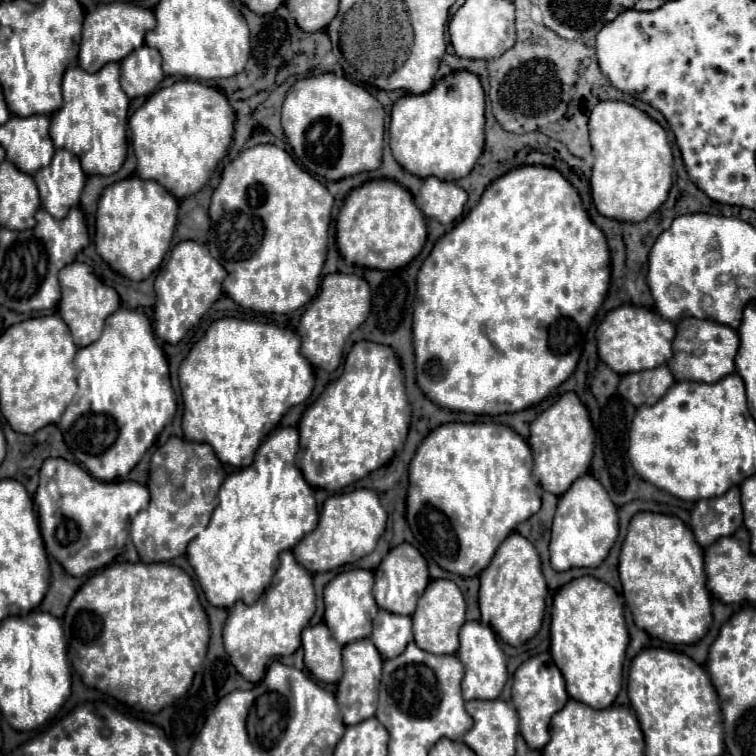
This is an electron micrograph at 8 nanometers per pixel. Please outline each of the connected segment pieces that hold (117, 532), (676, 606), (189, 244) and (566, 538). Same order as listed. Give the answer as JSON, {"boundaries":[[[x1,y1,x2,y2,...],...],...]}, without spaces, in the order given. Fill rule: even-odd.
{"boundaries":[[[49,457,43,461,39,469,39,487,33,499,39,513,39,527,41,527,47,553,53,555,67,573,79,577,79,575,85,575,87,571,93,571,111,563,123,551,125,541,129,537,133,515,137,515,149,505,149,489,135,481,103,483,71,461,65,461,61,457]],[[637,513,631,523,619,555,619,575,623,583,623,597,633,613,637,627,651,637,675,645,691,645,704,637,713,624,711,595,703,573,703,547,693,539,689,527,675,515,665,513]],[[181,241,173,247,167,263,155,277,155,333,159,339,175,345,183,335,207,313,207,309,221,297,221,281,225,269,211,257,209,249,195,241]],[[591,475,579,477,565,495,559,497,557,513,551,525,551,563,557,571,567,571,571,567,597,567,613,547,619,535,617,507,609,499,607,491]]]}

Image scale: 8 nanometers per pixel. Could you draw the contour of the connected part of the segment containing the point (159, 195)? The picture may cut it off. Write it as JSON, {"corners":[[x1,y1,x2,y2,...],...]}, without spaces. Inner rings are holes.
{"corners":[[137,175,121,179,101,193,97,207,95,247,97,253,121,275,131,281,147,279,163,261,177,225,179,201,157,181]]}

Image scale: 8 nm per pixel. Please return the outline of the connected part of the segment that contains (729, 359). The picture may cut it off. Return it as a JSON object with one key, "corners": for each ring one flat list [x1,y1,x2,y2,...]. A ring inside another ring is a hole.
{"corners":[[683,317,675,327,679,335,673,341,673,357,667,363,675,381,715,383,717,379,735,373,735,353,739,347,739,335,735,329,697,317]]}

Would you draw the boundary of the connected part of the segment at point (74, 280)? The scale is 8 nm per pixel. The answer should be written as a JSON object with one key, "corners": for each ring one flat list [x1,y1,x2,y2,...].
{"corners":[[77,261,71,265,65,265,61,269,59,283,61,283,59,315,65,319,71,335,73,335,73,343,77,347,85,347,85,345,97,341,103,333,105,319,121,307,121,299,117,295,117,291,113,287,105,285,101,279,97,279,97,275,93,273,93,269,89,265,77,263]]}

